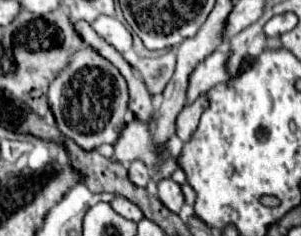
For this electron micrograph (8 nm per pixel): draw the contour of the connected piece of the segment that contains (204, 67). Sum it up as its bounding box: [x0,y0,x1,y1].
[188,47,230,103]

